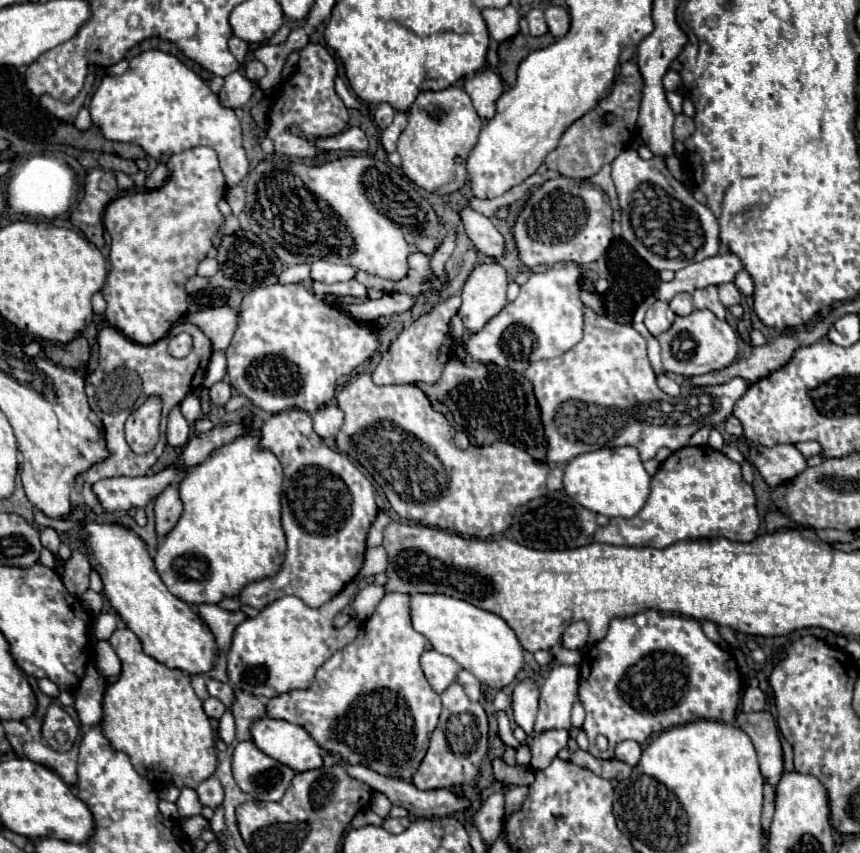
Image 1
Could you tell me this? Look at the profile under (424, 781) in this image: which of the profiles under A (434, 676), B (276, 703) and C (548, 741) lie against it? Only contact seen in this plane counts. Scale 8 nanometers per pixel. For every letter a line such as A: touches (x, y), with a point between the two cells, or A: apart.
A: touches (448, 687)
B: touches (430, 737)
C: apart

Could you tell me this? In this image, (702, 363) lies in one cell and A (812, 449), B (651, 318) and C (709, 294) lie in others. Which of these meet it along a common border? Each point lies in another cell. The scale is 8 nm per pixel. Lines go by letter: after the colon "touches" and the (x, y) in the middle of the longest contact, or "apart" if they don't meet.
A: apart
B: touches (667, 329)
C: touches (712, 313)

